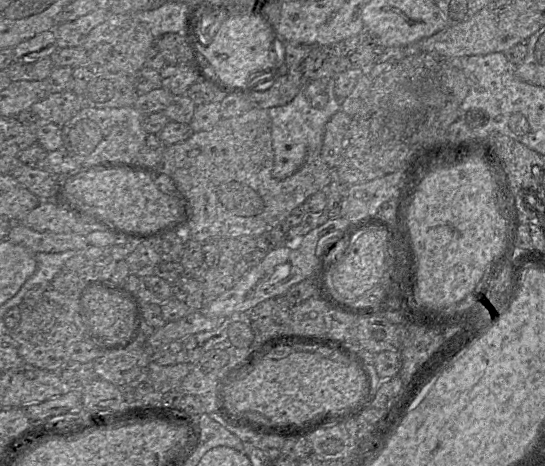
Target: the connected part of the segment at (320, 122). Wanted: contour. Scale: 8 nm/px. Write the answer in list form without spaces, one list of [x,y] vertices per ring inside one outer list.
[[[334,79],[328,81],[325,91],[328,102],[323,109],[312,107],[310,99],[300,92],[291,102],[268,109],[272,121],[272,141],[275,161],[273,176],[285,179],[305,162],[311,152],[320,152],[323,145],[325,127],[330,118],[341,110],[341,101],[334,92]]]

